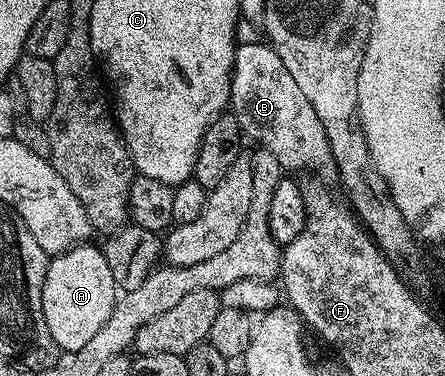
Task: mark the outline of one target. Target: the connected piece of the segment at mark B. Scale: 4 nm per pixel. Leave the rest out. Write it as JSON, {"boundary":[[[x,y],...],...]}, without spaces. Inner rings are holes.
{"boundary":[[[240,44],[235,51],[235,62],[231,68],[231,100],[229,102],[229,112],[235,116],[237,123],[243,128],[244,134],[248,138],[251,137],[262,148],[270,151],[276,159],[279,160],[280,166],[287,171],[295,171],[291,169],[308,169],[311,173],[323,173],[326,169],[332,168],[331,148],[329,147],[329,139],[325,135],[325,127],[321,127],[321,119],[317,119],[317,111],[313,111],[313,103],[309,103],[309,99],[305,99],[305,94],[301,92],[301,87],[297,87],[297,82],[293,80],[293,75],[289,75],[289,67],[285,67],[285,63],[281,63],[281,59],[277,55],[277,51],[271,48],[270,44],[263,45],[243,45]]]}

